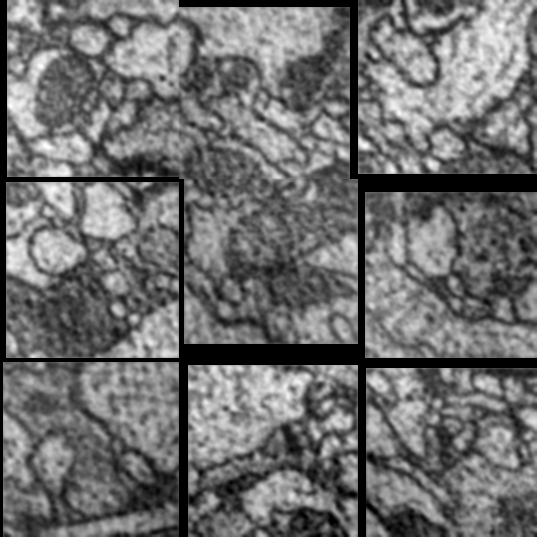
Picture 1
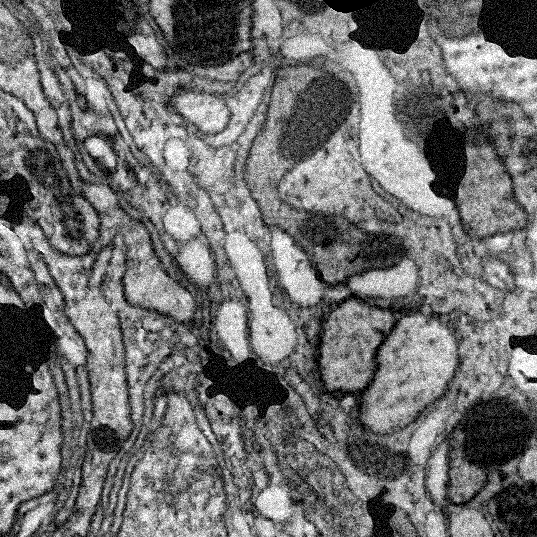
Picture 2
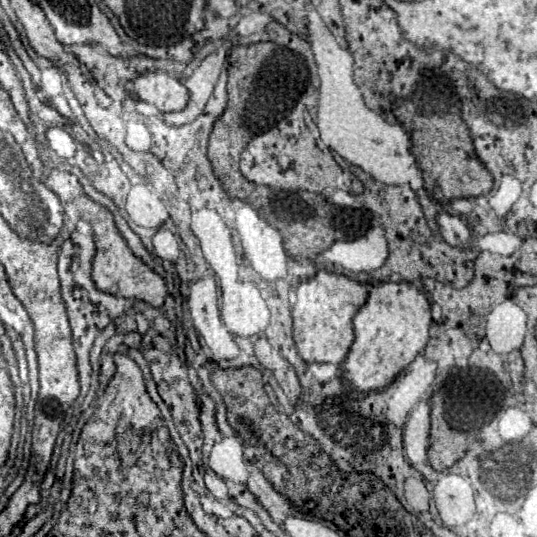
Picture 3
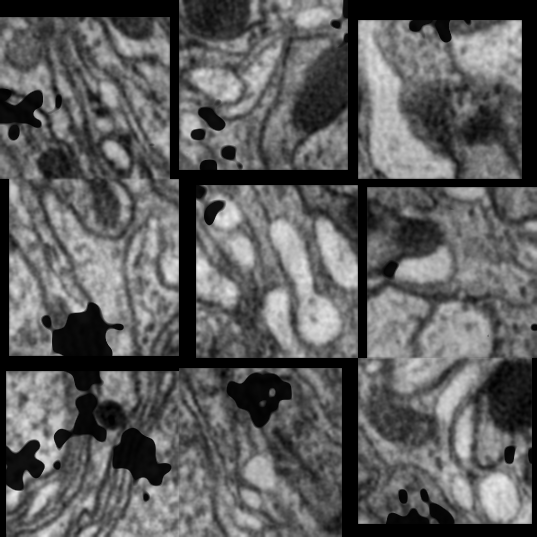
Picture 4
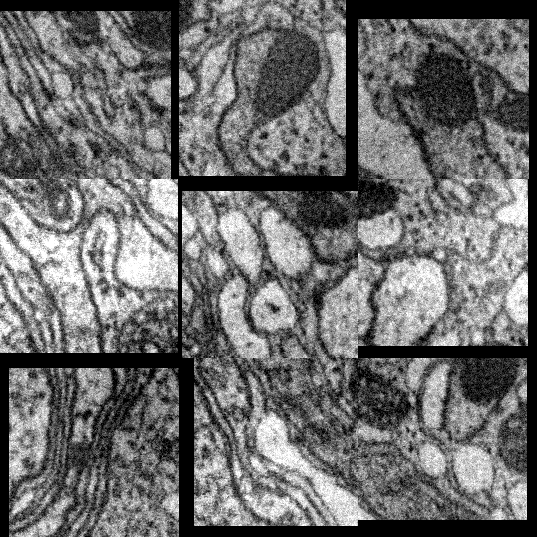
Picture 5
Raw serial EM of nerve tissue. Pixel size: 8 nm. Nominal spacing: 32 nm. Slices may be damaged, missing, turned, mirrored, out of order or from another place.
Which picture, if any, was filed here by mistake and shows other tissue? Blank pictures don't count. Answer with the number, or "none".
1

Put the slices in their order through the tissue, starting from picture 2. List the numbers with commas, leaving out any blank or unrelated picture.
2, 4, 3, 5

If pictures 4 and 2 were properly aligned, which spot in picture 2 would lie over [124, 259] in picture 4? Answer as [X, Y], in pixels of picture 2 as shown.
[90, 277]

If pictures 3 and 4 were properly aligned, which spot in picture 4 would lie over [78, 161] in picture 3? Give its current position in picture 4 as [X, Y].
[133, 174]

